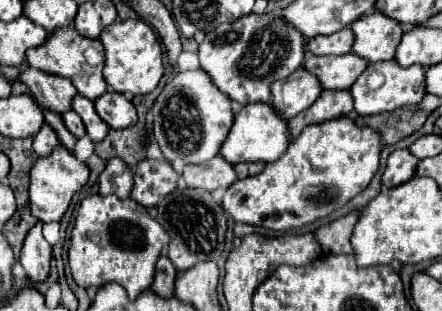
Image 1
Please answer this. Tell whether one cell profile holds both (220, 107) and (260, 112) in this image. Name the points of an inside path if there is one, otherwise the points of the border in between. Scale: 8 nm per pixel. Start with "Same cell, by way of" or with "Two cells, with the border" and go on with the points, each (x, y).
Two cells, with the border (219, 154), (220, 146), (223, 144), (223, 141), (225, 141), (225, 139), (227, 138), (227, 135), (229, 134), (231, 127), (233, 126), (234, 115)

